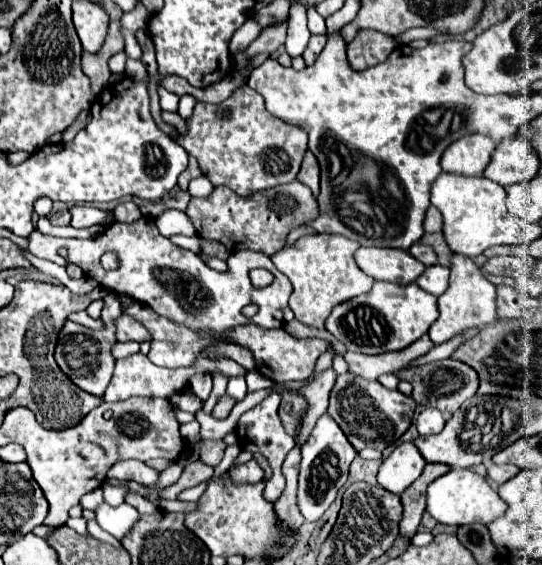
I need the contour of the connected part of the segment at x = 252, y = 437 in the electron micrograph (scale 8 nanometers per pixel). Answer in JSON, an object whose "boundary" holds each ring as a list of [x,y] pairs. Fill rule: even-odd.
{"boundary":[[[270,393],[264,401],[260,401],[256,407],[252,407],[250,411],[242,413],[242,417],[238,419],[238,427],[236,427],[236,437],[238,437],[238,445],[242,451],[248,451],[248,453],[262,453],[270,467],[272,467],[272,479],[266,483],[266,489],[264,489],[264,495],[270,499],[270,501],[276,501],[280,497],[280,491],[284,489],[284,475],[280,471],[284,459],[286,459],[286,453],[296,445],[294,443],[294,437],[290,437],[282,423],[280,423],[280,417],[278,417],[278,405],[280,405],[280,393]]]}

